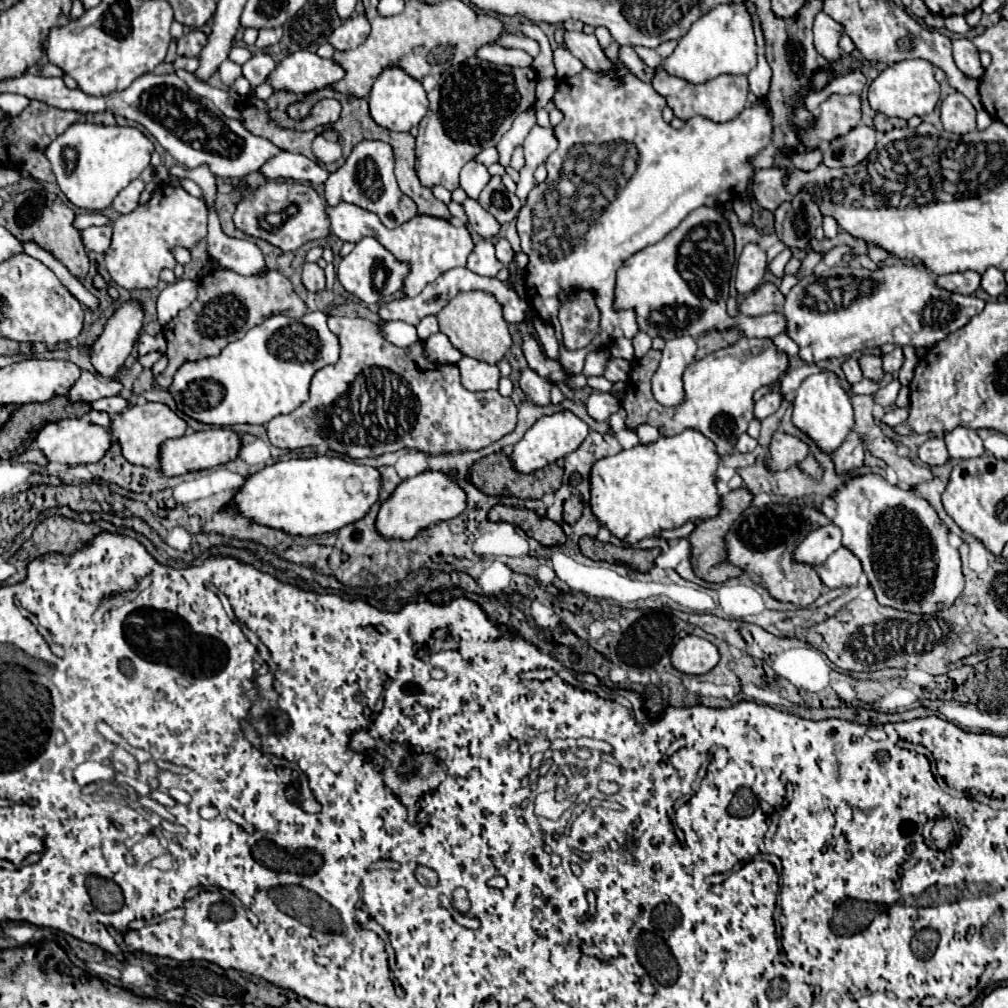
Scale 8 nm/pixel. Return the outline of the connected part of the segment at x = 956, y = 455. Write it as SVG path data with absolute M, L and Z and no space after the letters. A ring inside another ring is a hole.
M957 427L945 433L945 443L951 459L971 459L971 457L981 457L985 453L981 437L967 427Z

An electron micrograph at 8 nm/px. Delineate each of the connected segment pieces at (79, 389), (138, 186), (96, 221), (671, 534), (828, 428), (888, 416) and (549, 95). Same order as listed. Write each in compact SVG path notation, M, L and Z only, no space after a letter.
M83 371L81 377L75 381L75 385L69 389L67 399L69 401L85 401L85 403L93 403L97 399L103 397L111 397L111 395L119 395L121 391L121 383L113 381L113 379L101 379L93 373Z
M141 179L131 181L131 183L115 197L115 201L113 201L111 207L113 207L117 213L131 213L131 211L137 207L143 189L145 189L145 183L143 183Z
M79 213L75 217L75 227L77 229L87 229L91 225L105 225L105 223L111 223L111 221L101 213Z
M687 521L687 523L683 523L681 527L663 531L659 537L661 537L661 539L667 539L667 541L669 541L669 539L683 539L683 537L687 537L693 529L695 529L695 523L693 523L693 521Z
M831 371L809 375L795 391L791 421L799 431L811 437L823 453L835 453L853 429L853 407L847 391L841 387L839 377Z
M895 407L895 409L887 411L887 413L881 417L881 421L883 421L885 425L893 427L893 425L899 425L899 423L903 423L903 421L907 419L907 415L909 415L909 409L907 409L907 407L905 407L905 409L899 409L899 407Z
M539 79L537 81L537 101L535 101L535 107L545 107L553 99L555 89L557 89L557 81L555 79Z

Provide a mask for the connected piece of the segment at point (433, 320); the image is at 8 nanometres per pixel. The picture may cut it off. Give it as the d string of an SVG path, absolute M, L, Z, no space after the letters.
M429 315L429 317L421 319L421 323L417 325L417 335L419 335L419 339L421 339L421 341L425 341L425 339L427 339L429 335L433 335L433 333L439 333L439 327L437 327L437 317Z

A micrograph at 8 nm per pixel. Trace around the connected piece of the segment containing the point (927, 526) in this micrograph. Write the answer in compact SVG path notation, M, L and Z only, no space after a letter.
M869 473L849 479L833 499L837 503L833 523L843 531L843 547L861 561L881 605L923 615L955 603L963 591L959 551L949 545L949 529L943 521L939 525L937 511L923 497Z

